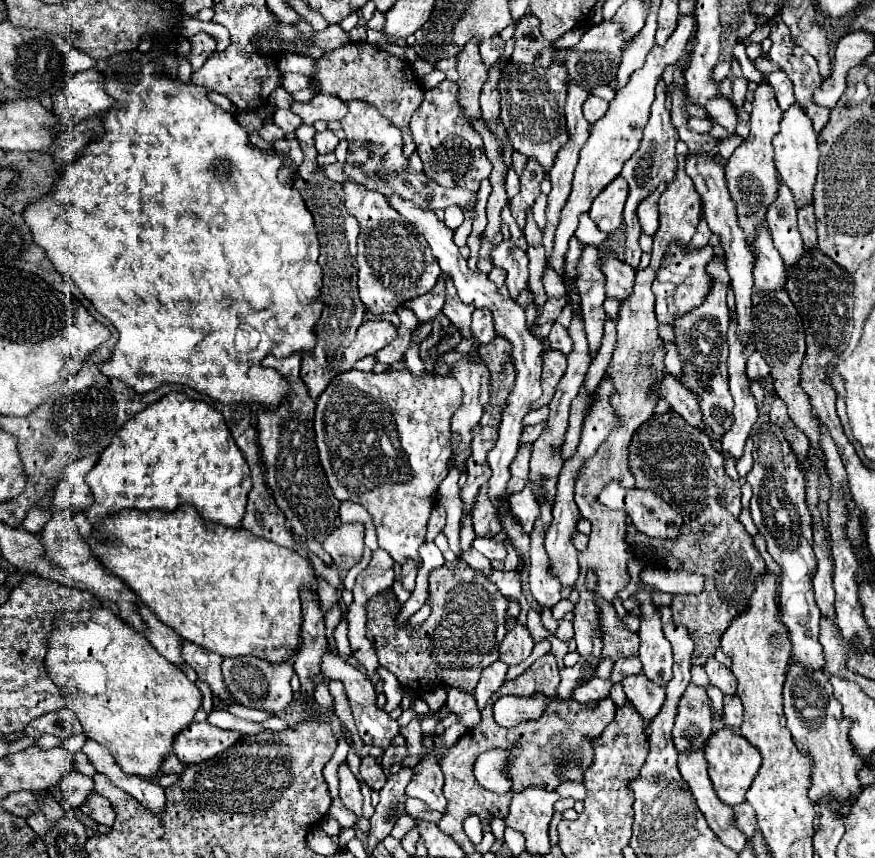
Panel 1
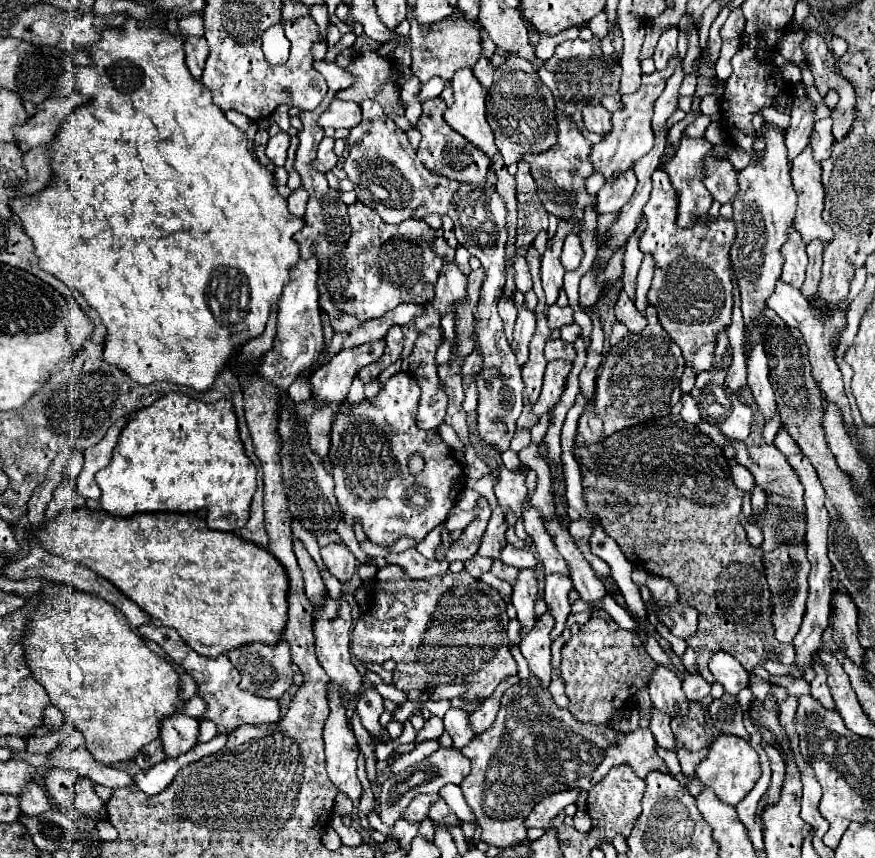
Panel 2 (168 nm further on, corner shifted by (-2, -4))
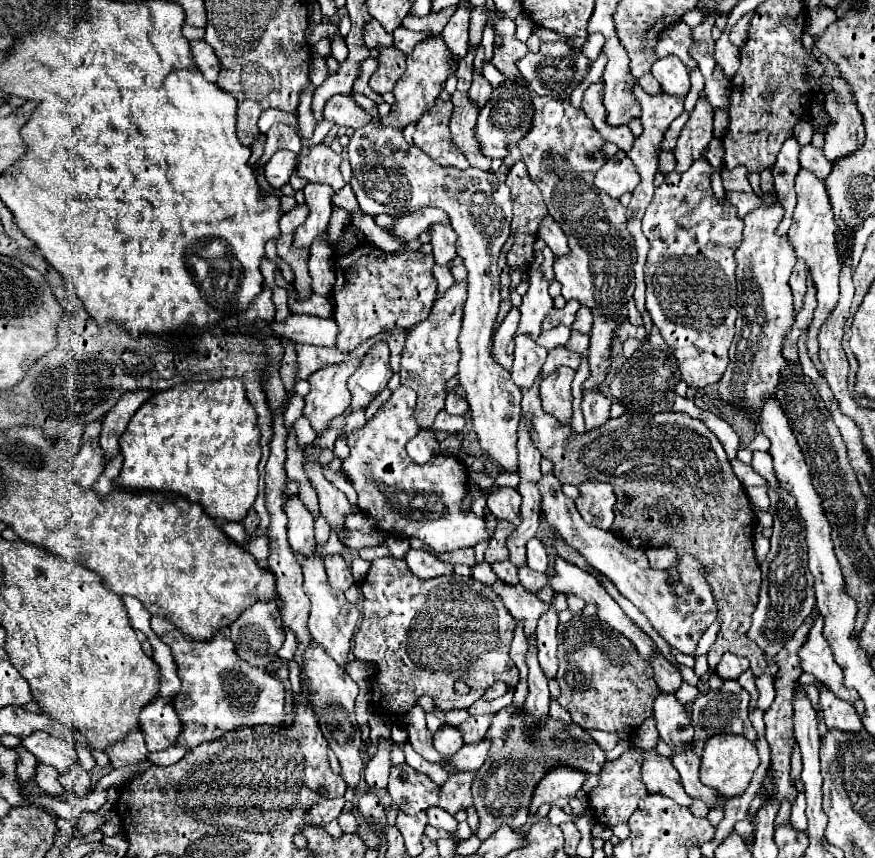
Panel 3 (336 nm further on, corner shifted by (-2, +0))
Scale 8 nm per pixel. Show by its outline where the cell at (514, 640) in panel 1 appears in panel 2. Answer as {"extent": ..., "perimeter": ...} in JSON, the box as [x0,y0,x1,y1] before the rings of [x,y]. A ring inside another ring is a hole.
{"extent":[512,569,538,637],"perimeter":[[[520,569],[518,579],[514,583],[512,605],[518,611],[518,621],[522,625],[522,637],[534,627],[534,599],[538,595],[538,579],[534,569]]]}

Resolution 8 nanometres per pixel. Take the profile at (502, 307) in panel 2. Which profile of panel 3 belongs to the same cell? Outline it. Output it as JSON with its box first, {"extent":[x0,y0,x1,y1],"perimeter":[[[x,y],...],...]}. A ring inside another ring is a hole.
{"extent":[494,307,520,371],"perimeter":[[[512,307],[506,315],[506,319],[500,323],[500,327],[494,333],[494,359],[504,365],[508,371],[512,369],[512,359],[514,359],[514,335],[516,327],[520,321],[520,311]]]}

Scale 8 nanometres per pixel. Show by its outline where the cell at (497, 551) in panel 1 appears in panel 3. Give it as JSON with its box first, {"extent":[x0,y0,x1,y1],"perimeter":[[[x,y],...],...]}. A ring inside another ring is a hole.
{"extent":[526,539,548,573],"perimeter":[[[530,539],[528,545],[526,545],[528,553],[528,567],[532,571],[538,571],[538,573],[546,573],[548,571],[548,557],[546,557],[546,549],[544,545],[538,541],[538,539]]]}

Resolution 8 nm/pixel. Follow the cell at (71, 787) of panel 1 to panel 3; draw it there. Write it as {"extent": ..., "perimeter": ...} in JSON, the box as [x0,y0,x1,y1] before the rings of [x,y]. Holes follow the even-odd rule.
{"extent":[36,765,64,797],"perimeter":[[[38,765],[36,769],[36,783],[40,785],[40,789],[46,793],[46,795],[52,795],[52,797],[58,797],[64,793],[64,787],[60,787],[60,775],[54,767],[46,767],[46,765]]]}

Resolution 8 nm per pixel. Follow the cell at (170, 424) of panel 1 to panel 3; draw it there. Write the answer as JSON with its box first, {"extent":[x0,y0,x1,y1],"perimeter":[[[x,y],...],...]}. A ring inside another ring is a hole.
{"extent":[114,379,262,521],"perimeter":[[[220,379],[220,381],[208,381],[208,383],[184,383],[184,385],[176,385],[172,389],[166,389],[158,395],[152,395],[152,399],[148,399],[132,417],[132,421],[128,423],[124,435],[120,435],[120,453],[124,457],[122,461],[122,471],[120,475],[114,479],[114,487],[116,489],[126,489],[126,491],[168,491],[168,493],[176,493],[180,497],[184,497],[190,503],[200,503],[206,511],[206,515],[210,515],[216,521],[242,521],[250,507],[254,505],[254,499],[258,495],[258,463],[262,457],[262,449],[260,449],[260,429],[256,425],[256,413],[250,405],[250,401],[246,399],[246,389],[244,383],[240,379]]]}

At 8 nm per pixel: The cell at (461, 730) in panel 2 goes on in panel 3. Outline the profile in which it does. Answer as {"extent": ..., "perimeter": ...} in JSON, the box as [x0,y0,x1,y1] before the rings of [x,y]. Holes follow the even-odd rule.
{"extent":[434,725,464,755],"perimeter":[[[442,725],[434,733],[434,747],[438,749],[440,755],[452,755],[464,745],[464,739],[460,739],[460,731],[454,725]]]}

